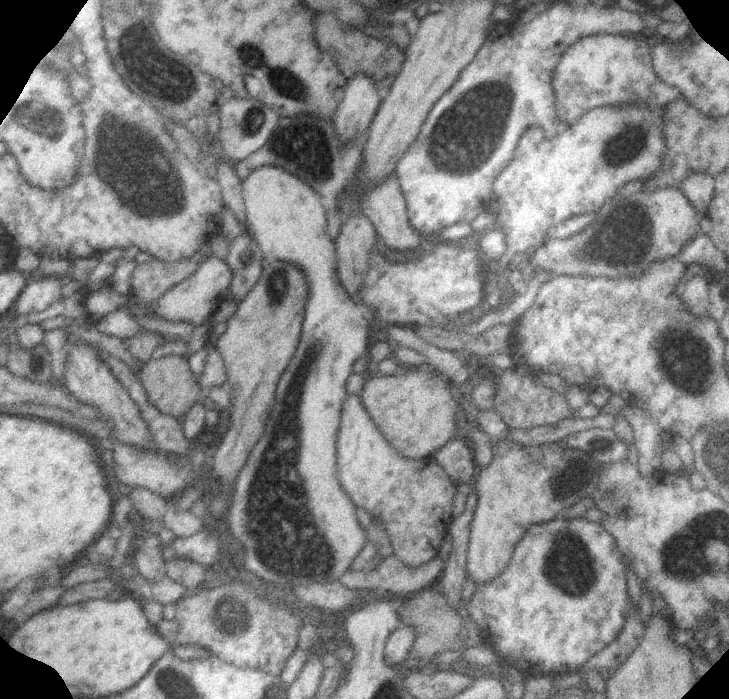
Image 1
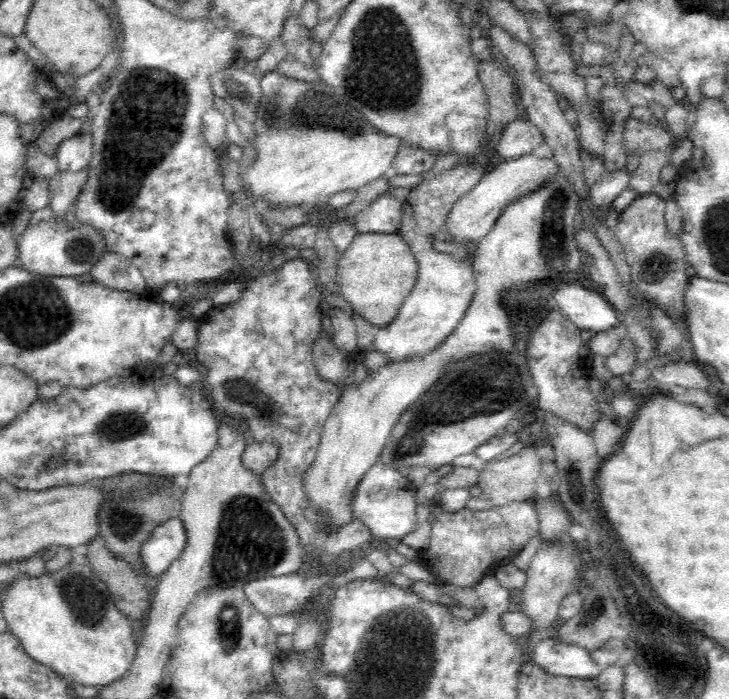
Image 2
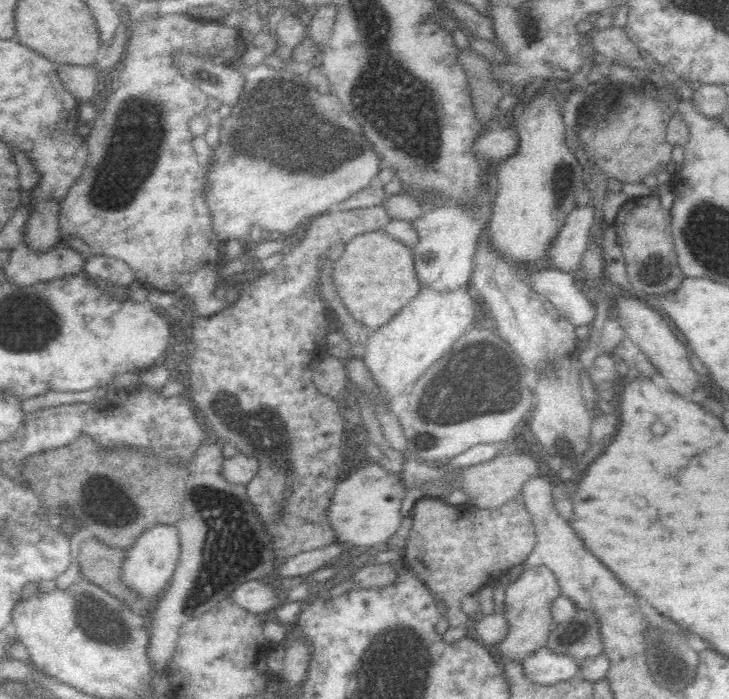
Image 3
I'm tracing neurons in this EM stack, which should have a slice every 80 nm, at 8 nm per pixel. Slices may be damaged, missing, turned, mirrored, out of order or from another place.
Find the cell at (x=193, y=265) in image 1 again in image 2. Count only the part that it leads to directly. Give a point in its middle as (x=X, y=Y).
(x=465, y=545)

